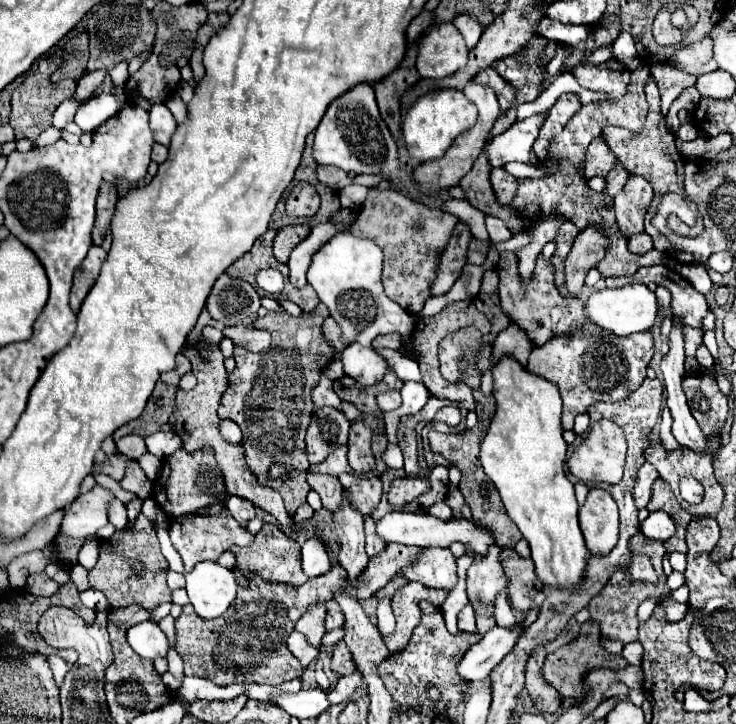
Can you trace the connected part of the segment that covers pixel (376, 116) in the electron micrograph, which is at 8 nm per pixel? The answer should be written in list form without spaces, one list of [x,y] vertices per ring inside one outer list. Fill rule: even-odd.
[[[356,84],[354,88],[332,100],[322,122],[316,128],[312,154],[318,164],[338,166],[344,172],[380,174],[390,180],[398,178],[400,174],[398,144],[378,112],[374,90],[370,84]]]

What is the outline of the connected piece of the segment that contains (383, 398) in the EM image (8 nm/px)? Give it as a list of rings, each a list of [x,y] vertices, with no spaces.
[[[386,390],[386,392],[378,394],[378,406],[384,412],[396,410],[400,404],[402,404],[402,400],[400,400],[400,392],[398,390]]]

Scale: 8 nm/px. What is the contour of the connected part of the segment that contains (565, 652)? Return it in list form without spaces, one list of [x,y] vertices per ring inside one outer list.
[[[588,620],[582,624],[580,636],[576,640],[572,640],[570,644],[566,644],[566,646],[562,646],[556,652],[546,656],[546,662],[542,666],[542,676],[550,686],[554,686],[560,692],[560,696],[580,700],[584,696],[580,680],[588,670],[592,670],[592,668],[614,668],[614,670],[618,670],[618,668],[626,668],[626,666],[628,666],[628,662],[620,654],[612,654],[600,644],[598,624],[594,620]]]

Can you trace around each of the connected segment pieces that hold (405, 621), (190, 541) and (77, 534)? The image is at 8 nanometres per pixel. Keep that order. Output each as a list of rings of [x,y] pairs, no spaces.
[[[408,582],[392,596],[392,610],[396,616],[396,630],[390,636],[384,636],[384,644],[390,652],[398,652],[406,648],[414,628],[420,622],[420,600],[430,600],[435,605],[441,606],[448,596],[446,590],[434,590],[420,582]]]
[[[224,504],[206,506],[206,508],[198,510],[198,512],[194,512],[194,514],[186,514],[186,516],[172,518],[168,532],[170,532],[170,538],[172,538],[174,548],[180,552],[180,556],[182,556],[182,560],[184,560],[184,570],[186,570],[186,572],[190,572],[190,570],[194,568],[194,564],[198,564],[198,562],[202,562],[202,560],[216,560],[222,552],[226,552],[226,550],[228,550],[230,546],[234,546],[234,544],[238,544],[238,546],[248,545],[250,536],[254,539],[253,535],[244,530],[244,527],[240,526],[240,524],[230,516],[230,512],[226,512],[226,506],[224,506]]]
[[[94,486],[88,494],[80,494],[66,510],[56,538],[60,540],[86,540],[108,524],[108,502],[112,494],[102,486]]]

